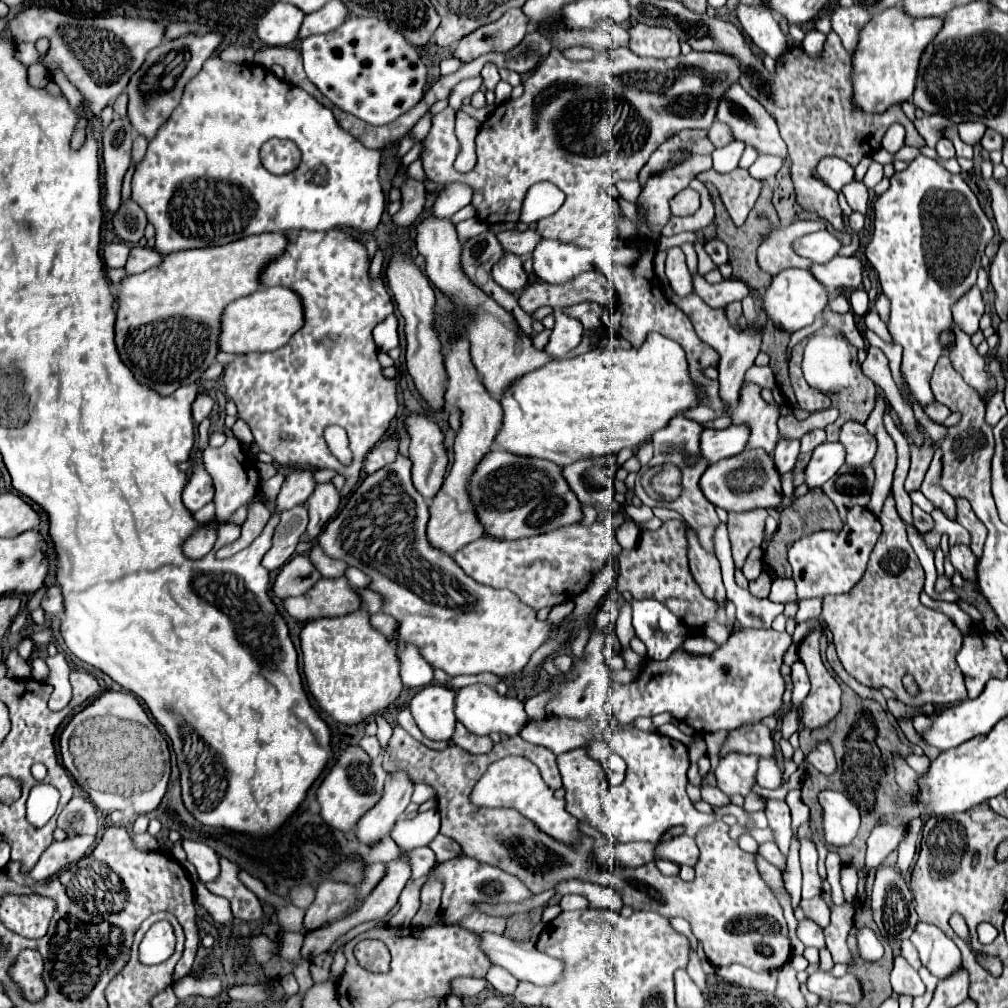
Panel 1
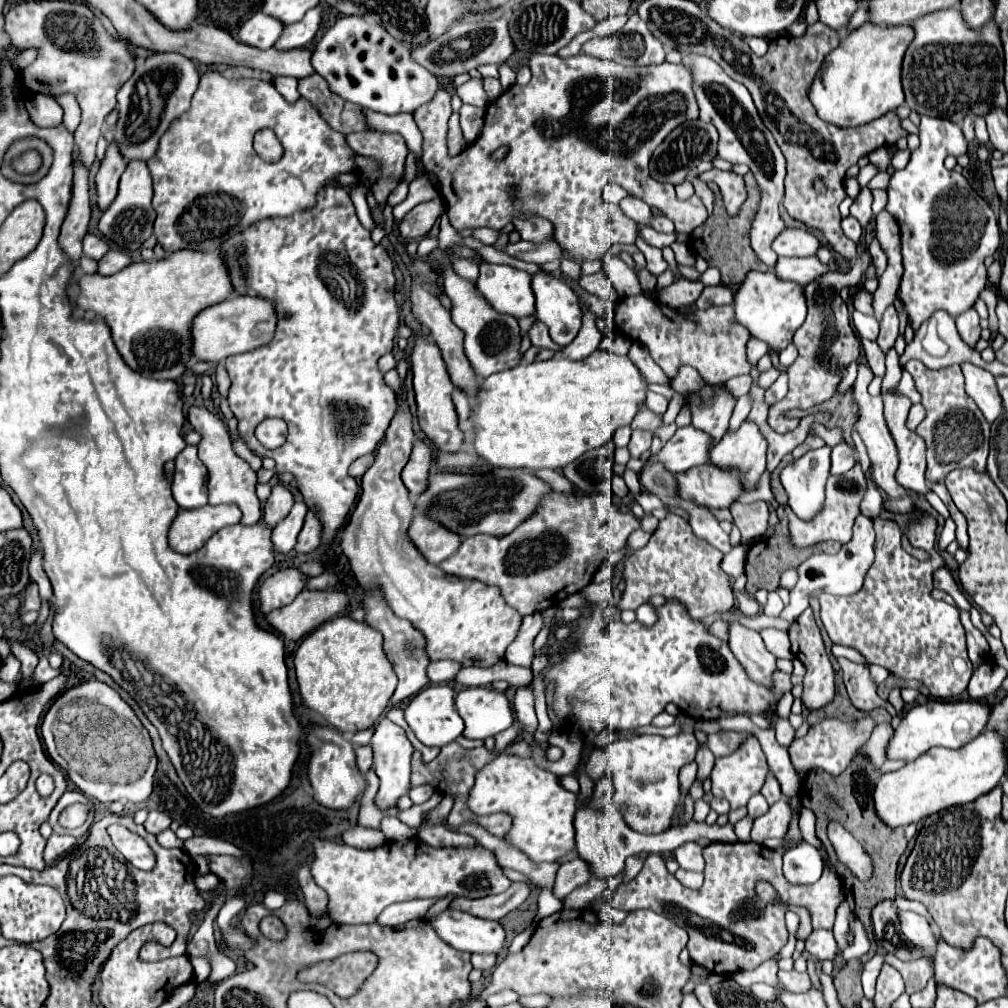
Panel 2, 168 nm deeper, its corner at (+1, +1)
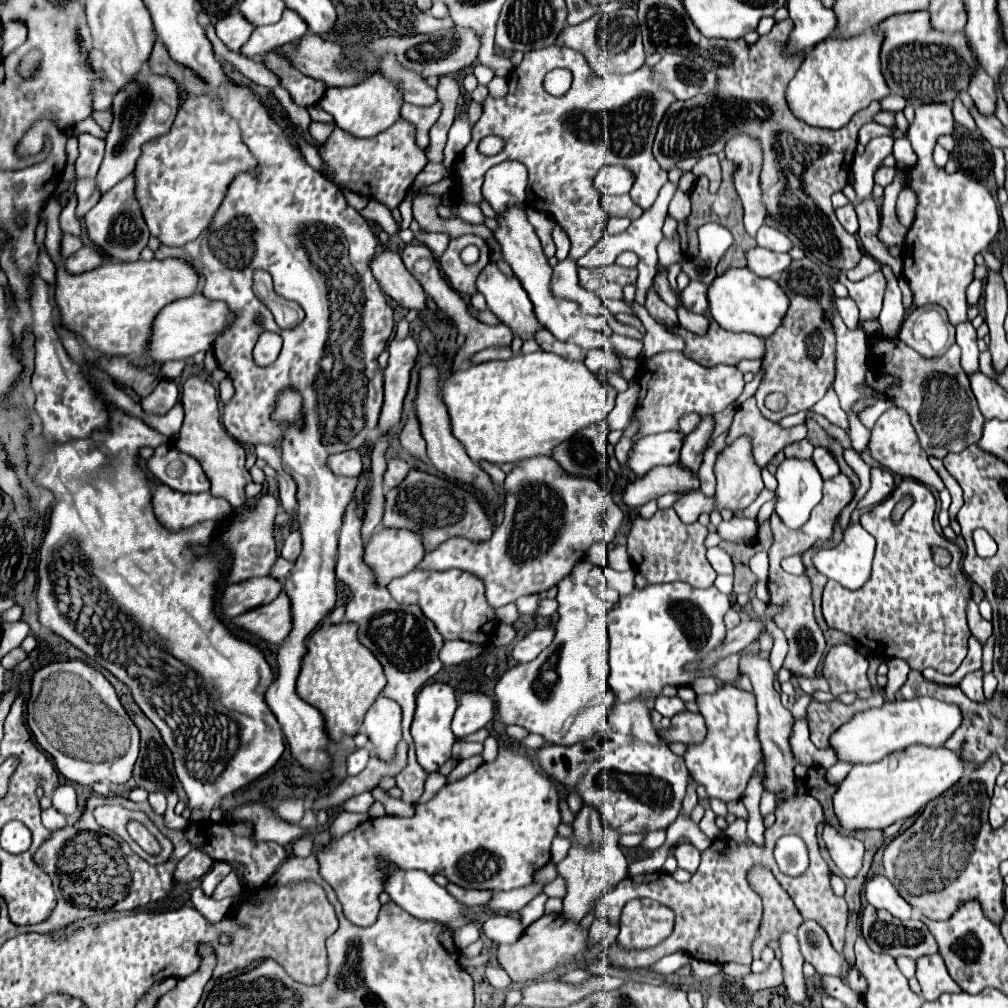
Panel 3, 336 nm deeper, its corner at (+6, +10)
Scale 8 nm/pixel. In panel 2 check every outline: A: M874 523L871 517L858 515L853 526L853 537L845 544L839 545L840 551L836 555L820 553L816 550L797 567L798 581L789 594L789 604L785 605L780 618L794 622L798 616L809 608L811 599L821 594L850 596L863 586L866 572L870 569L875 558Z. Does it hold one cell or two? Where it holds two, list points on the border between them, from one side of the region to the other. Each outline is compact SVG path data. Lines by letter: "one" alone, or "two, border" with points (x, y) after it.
A: one

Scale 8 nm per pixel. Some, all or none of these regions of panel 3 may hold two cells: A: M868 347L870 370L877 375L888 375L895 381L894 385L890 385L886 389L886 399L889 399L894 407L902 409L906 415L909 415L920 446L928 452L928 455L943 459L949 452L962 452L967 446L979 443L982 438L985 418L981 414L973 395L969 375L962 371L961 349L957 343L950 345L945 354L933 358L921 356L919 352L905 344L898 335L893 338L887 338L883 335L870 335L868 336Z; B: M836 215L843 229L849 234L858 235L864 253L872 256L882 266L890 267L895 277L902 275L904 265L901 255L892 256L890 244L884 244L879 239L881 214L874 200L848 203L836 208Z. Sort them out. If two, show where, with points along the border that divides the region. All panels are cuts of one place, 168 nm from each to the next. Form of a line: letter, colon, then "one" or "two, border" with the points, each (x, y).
A: one
B: two, border (854, 204), (853, 207), (859, 225), (858, 234)

